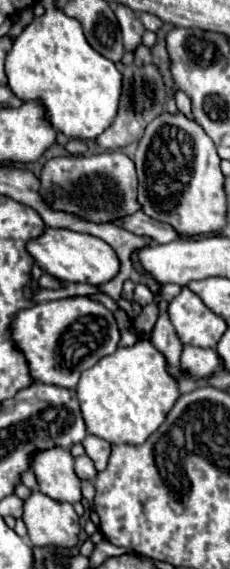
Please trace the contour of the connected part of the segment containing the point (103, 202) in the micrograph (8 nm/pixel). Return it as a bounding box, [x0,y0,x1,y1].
[40,152,140,224]

